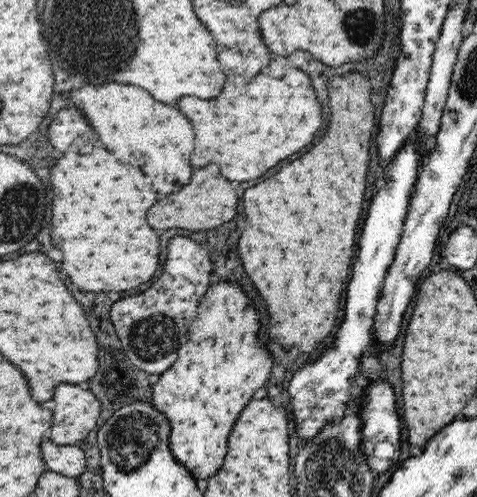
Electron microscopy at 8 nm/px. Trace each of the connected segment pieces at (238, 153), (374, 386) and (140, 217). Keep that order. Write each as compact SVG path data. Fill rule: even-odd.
M292 70L292 74L284 76L282 80L266 76L266 74L254 76L250 84L242 80L226 80L220 96L212 100L186 96L178 102L178 110L192 122L196 130L196 142L194 142L196 146L190 156L192 168L204 168L208 164L218 164L220 174L236 182L260 178L262 174L266 174L266 170L274 168L280 160L288 158L290 154L310 144L322 126L320 102L316 100L316 92L312 88L310 78L300 70Z
M372 380L366 386L365 403L361 406L360 419L362 419L362 428L359 430L361 453L366 457L367 465L370 470L377 475L386 473L386 471L400 458L400 434L402 434L402 422L400 414L396 410L396 394L392 386L384 380ZM386 441L394 445L395 454L390 459L379 459L374 456L374 446L376 442Z
M94 148L92 154L64 154L50 170L52 184L52 222L50 238L62 250L64 266L76 288L84 292L122 292L148 282L160 264L160 244L154 230L146 224L146 212L156 202L150 178L136 166L122 164L112 152Z

